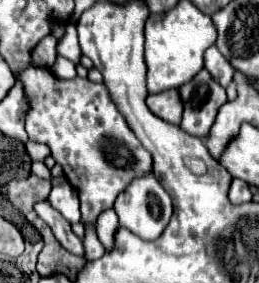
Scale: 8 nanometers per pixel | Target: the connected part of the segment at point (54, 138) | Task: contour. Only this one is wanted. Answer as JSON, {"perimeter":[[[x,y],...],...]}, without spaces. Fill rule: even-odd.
{"perimeter":[[[31,67],[31,71],[23,71],[23,83],[27,83],[27,95],[31,95],[31,111],[27,113],[27,135],[31,141],[45,143],[51,149],[53,159],[63,167],[65,179],[77,189],[81,199],[81,223],[97,225],[97,217],[113,209],[113,203],[119,193],[123,193],[135,177],[147,175],[151,171],[151,153],[139,143],[131,127],[127,127],[127,119],[117,109],[111,99],[107,87],[103,83],[91,83],[89,79],[69,79],[59,81],[47,69]]]}

